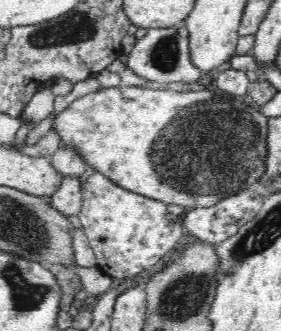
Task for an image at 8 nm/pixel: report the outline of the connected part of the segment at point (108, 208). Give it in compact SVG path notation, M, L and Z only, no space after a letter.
M97 171L81 182L80 197L82 209L78 214L79 222L88 242L91 243L95 264L103 274L112 278L128 279L149 270L187 237L187 233L182 229L182 217L172 218L164 202L122 189Z

